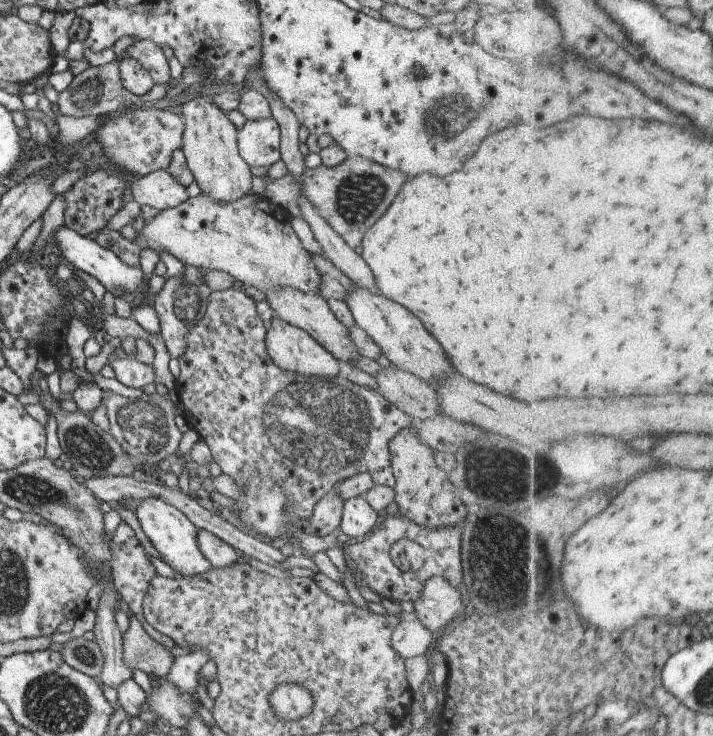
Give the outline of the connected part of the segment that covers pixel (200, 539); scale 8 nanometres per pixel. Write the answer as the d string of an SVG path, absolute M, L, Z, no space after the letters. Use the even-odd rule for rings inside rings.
M197 529L197 544L199 544L199 552L203 554L211 567L225 568L239 560L237 550L203 529Z

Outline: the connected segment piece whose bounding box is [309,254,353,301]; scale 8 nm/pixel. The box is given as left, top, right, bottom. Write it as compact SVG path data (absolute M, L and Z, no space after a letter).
M311 254L309 258L321 276L319 295L326 301L345 300L347 292L353 288L353 284L345 277L345 274L337 270L327 258L321 255Z

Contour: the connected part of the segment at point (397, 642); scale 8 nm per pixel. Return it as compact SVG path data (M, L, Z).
M404 617L391 632L390 646L405 660L427 655L428 646L436 642L436 638L417 618Z

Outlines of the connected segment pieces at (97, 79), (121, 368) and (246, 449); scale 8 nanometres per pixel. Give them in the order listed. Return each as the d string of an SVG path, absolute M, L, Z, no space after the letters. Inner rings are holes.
M115 59L101 66L89 66L81 73L75 75L71 84L63 92L58 93L57 108L59 113L72 118L82 118L85 116L98 116L99 114L111 113L115 115L117 108L123 106L131 106L136 108L144 102L161 99L165 96L168 88L172 88L177 84L176 79L172 79L166 84L154 84L147 94L139 97L132 95L121 87L118 74L118 59Z
M119 354L109 355L108 366L113 369L115 380L127 388L143 388L146 384L154 383L155 372L152 364L143 364L132 357Z
M233 286L228 290L210 292L203 318L185 336L185 350L183 350L183 356L177 360L179 363L179 376L174 380L174 390L179 402L183 404L183 415L187 420L188 429L194 430L199 439L205 442L212 460L219 466L221 473L227 474L239 488L245 488L245 484L247 484L251 474L269 476L271 480L275 480L275 484L287 496L287 502L291 504L291 516L293 516L293 519L304 525L311 517L313 506L320 500L321 495L334 490L335 484L339 484L342 479L355 476L356 473L379 472L379 470L388 467L389 460L391 460L391 456L388 454L388 443L399 430L413 425L414 421L395 408L393 404L389 404L383 399L377 390L359 387L359 384L353 384L351 380L344 379L343 376L336 375L331 379L311 379L279 369L271 362L265 351L266 329L263 326L263 322L259 320L257 312L255 312L254 304L242 289L235 290Z

